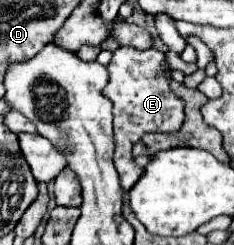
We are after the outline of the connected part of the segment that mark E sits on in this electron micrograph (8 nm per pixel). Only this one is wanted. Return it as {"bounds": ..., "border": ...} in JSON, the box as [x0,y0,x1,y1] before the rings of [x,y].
{"bounds":[103,46,183,192],"border":[[[119,46],[113,52],[111,62],[107,64],[109,70],[109,84],[105,86],[103,94],[113,102],[113,128],[115,128],[115,154],[113,162],[120,176],[124,192],[129,186],[139,180],[143,168],[133,164],[131,148],[139,142],[145,132],[175,132],[183,124],[183,102],[171,92],[169,76],[165,66],[165,54],[149,48],[149,50],[135,50],[129,46]]]}

